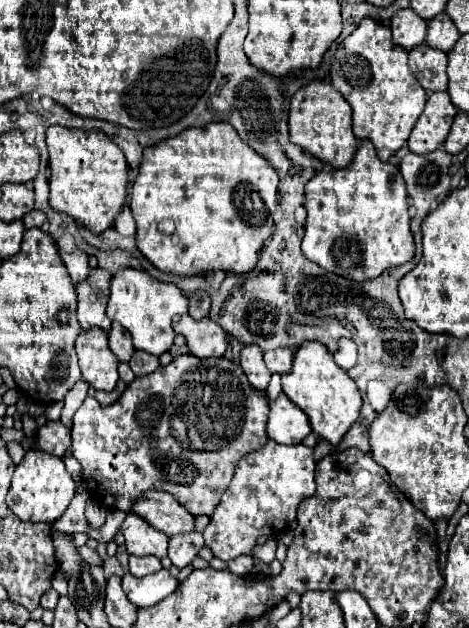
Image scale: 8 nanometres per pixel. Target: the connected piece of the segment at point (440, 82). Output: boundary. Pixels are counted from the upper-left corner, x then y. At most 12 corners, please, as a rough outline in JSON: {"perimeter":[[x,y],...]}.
{"perimeter":[[408,50],[410,70],[428,92],[446,90],[446,52]]}

